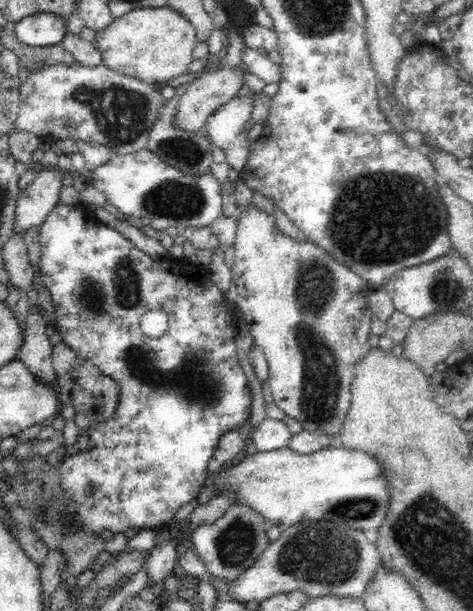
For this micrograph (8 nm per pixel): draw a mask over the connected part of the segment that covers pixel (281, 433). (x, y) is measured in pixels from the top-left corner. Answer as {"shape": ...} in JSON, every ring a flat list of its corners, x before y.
{"shape":[[274,418,264,419,258,426,251,431,255,448,260,451,277,450,288,446,289,439,293,436,289,427,282,421]]}

